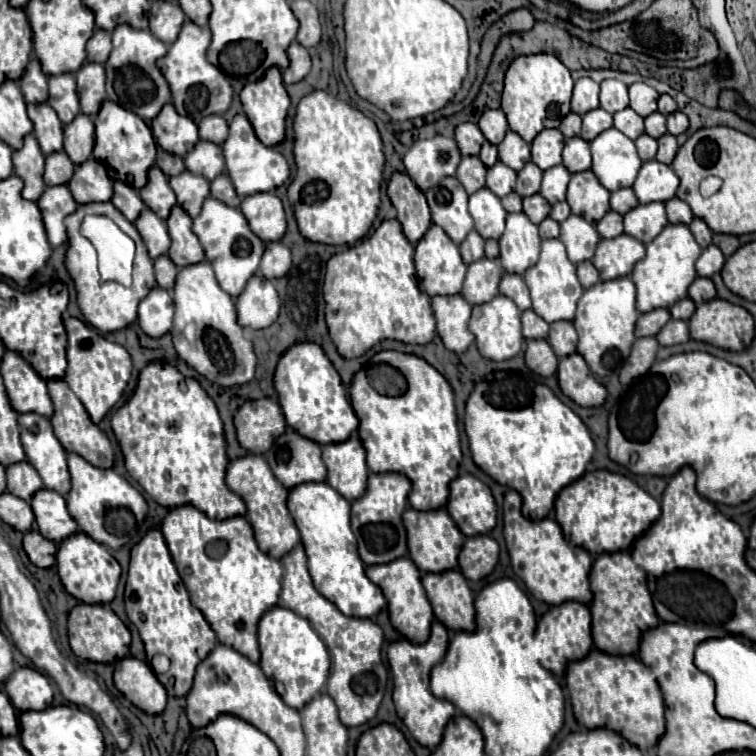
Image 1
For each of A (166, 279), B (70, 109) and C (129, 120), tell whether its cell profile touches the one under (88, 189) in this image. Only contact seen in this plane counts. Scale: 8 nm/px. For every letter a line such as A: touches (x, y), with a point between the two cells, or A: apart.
A: apart
B: apart
C: touches (101, 162)

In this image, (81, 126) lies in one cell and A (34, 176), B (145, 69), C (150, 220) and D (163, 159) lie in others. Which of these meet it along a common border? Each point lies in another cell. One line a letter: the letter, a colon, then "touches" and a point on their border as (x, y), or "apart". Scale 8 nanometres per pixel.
A: apart
B: apart
C: apart
D: apart

